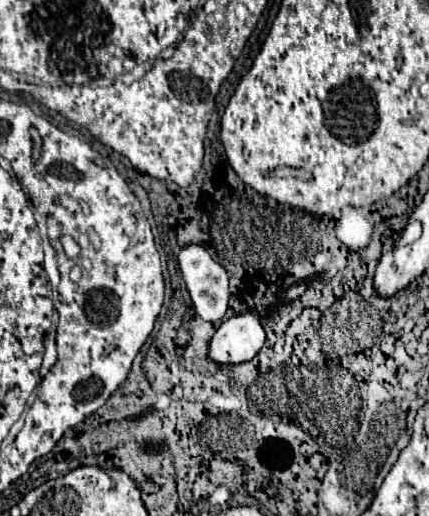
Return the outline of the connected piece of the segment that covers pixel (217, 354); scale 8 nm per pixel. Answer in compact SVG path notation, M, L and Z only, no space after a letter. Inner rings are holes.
M247 310L223 322L209 342L209 360L217 364L241 364L261 350L265 328L255 310Z

